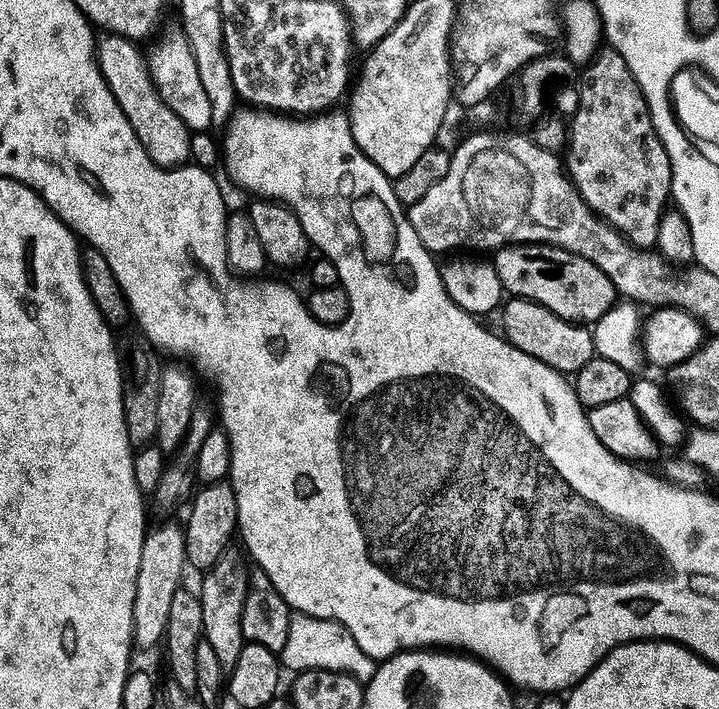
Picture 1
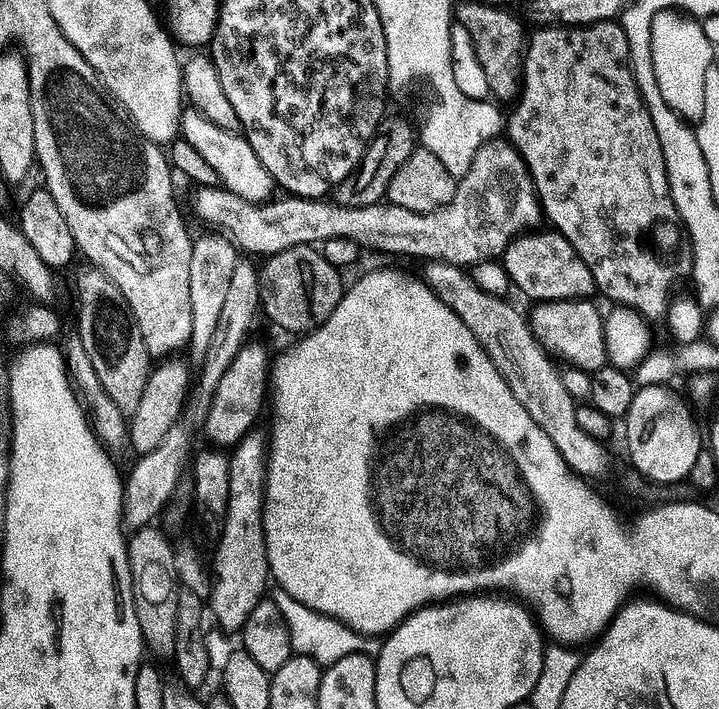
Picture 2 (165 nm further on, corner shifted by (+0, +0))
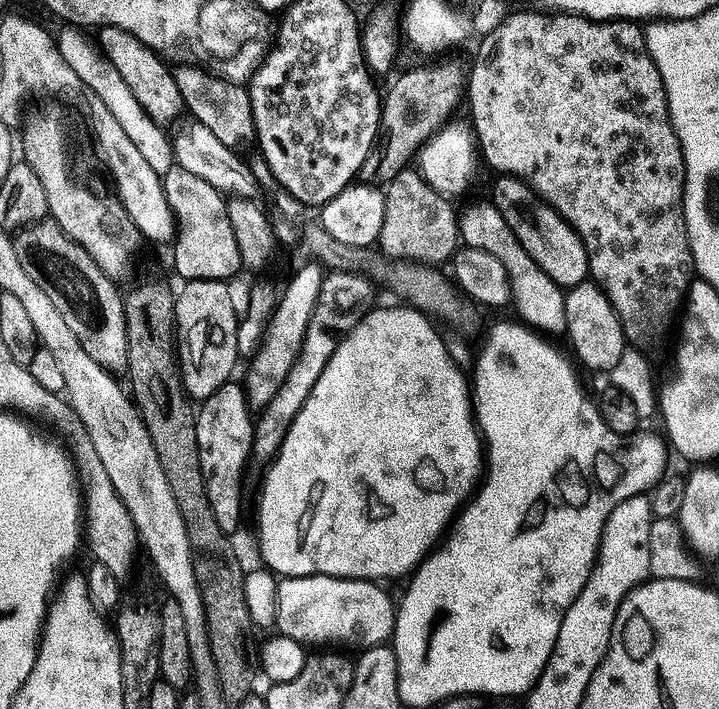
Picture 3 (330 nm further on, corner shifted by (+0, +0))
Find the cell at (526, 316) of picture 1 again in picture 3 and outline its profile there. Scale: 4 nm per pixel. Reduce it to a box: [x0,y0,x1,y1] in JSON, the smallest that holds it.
[566,282,630,373]

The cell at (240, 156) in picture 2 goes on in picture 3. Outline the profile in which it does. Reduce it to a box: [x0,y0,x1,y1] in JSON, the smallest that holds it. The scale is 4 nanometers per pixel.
[98,27,184,124]

